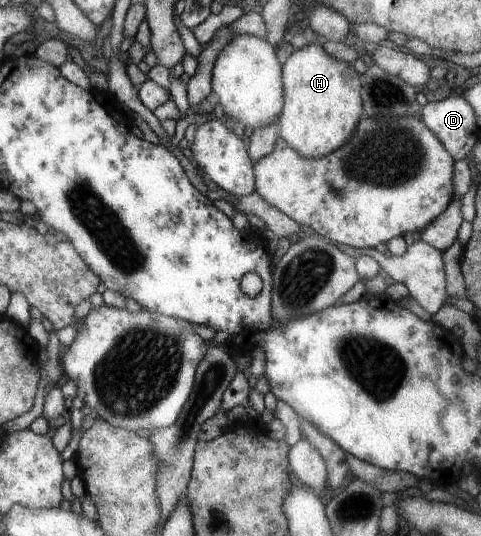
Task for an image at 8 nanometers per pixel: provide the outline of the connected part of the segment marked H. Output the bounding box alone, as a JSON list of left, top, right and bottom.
[279,43,364,158]

